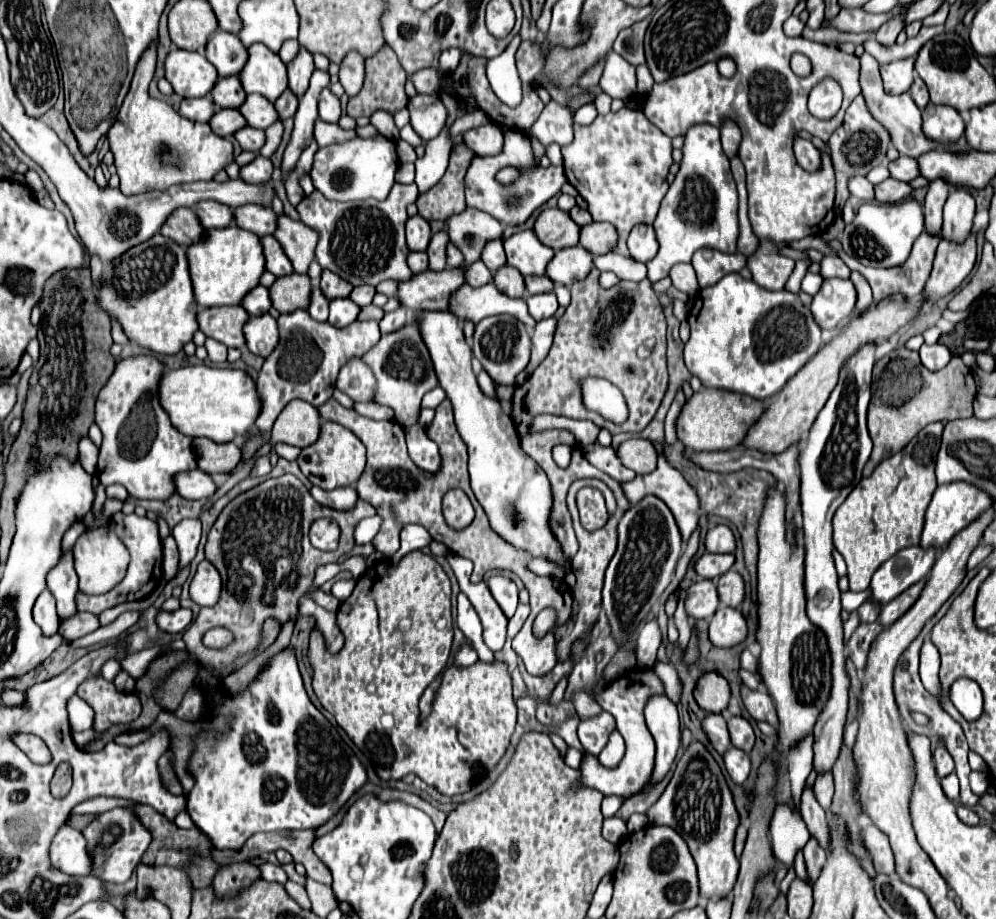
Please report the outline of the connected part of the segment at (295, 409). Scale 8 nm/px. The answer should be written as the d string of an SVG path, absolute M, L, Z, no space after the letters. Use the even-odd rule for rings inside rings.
M293 399L279 413L271 431L271 443L307 447L309 443L317 441L319 427L321 427L321 419L317 415L317 409L311 403Z

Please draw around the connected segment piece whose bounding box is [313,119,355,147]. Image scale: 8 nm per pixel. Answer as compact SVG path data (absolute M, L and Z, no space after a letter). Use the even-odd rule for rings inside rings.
M321 119L315 121L315 127L313 127L313 137L317 141L317 145L329 145L329 143L341 143L345 139L351 139L355 137L355 131L345 131L341 129L339 125L329 125Z

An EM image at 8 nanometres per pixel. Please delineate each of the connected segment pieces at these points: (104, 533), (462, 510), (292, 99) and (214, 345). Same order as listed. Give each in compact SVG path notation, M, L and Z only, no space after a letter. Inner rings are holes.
M109 525L83 533L73 547L73 555L75 571L79 575L79 591L85 591L87 595L101 595L113 589L125 577L125 567L129 565L129 551L125 551L121 539L109 537Z
M451 507L451 509L443 509L443 517L445 517L445 523L451 527L451 529L465 529L471 521L473 521L473 507Z
M287 89L277 101L275 101L275 111L279 115L279 121L285 121L287 117L293 117L297 111L297 97Z
M207 339L205 349L207 349L207 357L213 363L223 363L227 359L227 347L223 343L217 343L215 339Z

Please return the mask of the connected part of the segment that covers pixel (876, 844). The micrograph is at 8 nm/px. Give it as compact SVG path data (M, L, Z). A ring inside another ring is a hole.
M867 825L861 829L861 837L863 837L863 845L869 851L871 859L873 859L873 867L877 873L893 873L893 851L889 847L887 837L873 825Z

